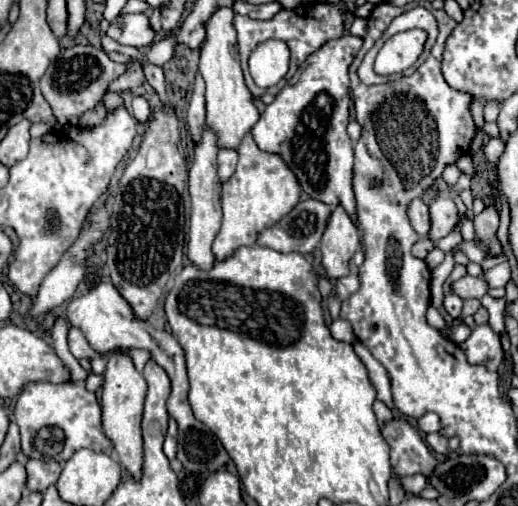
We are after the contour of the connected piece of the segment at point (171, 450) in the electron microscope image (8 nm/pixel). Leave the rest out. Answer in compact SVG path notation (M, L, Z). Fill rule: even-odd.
M173 418L169 420L169 432L167 432L163 450L165 450L165 456L167 456L169 460L175 458L175 452L177 452L177 424L175 424Z

